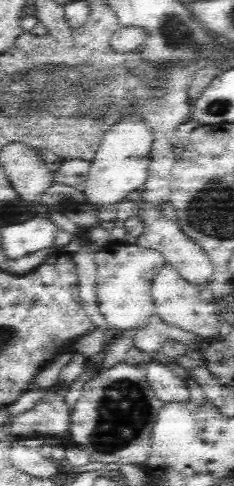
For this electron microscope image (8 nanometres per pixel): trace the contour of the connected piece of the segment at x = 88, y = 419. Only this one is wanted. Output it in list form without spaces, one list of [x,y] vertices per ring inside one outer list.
[[[122,362],[112,368],[99,369],[98,374],[89,382],[84,384],[82,395],[72,408],[70,420],[70,433],[68,441],[84,450],[90,455],[91,462],[102,462],[102,464],[136,464],[146,467],[150,454],[150,436],[156,423],[159,411],[163,403],[156,397],[147,380],[147,362],[142,364],[127,364]]]

